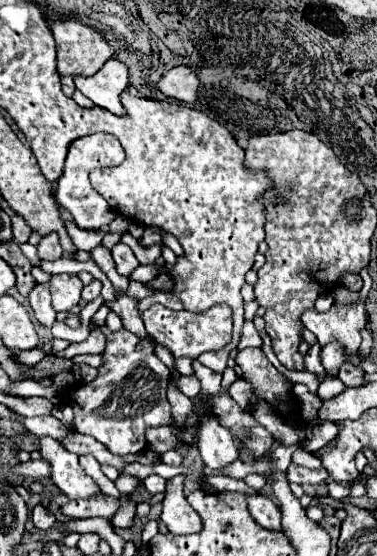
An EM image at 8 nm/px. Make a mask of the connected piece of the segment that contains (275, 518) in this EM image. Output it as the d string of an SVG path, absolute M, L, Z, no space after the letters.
M246 494L246 502L248 502L248 510L256 522L260 522L268 530L282 530L280 510L270 498L266 498L262 494Z

